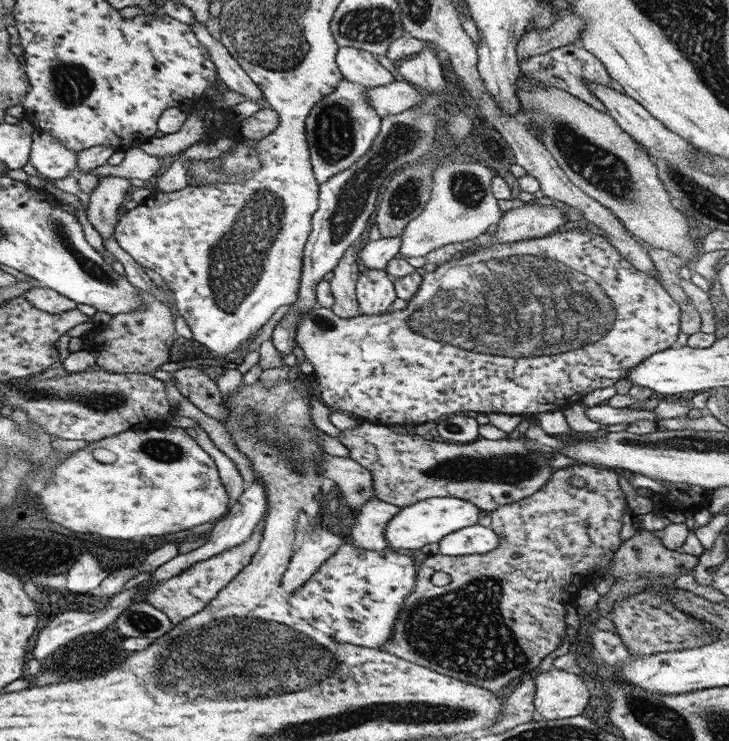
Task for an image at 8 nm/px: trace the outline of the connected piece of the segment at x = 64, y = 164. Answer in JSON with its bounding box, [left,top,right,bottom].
[28,130,78,180]

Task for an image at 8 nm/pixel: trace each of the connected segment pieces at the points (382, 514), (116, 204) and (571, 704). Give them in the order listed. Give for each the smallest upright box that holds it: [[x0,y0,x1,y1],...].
[[345,497,400,552],[87,176,130,240],[535,668,591,720]]

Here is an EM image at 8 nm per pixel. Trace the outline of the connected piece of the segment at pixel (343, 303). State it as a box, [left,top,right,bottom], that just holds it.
[328,238,362,319]

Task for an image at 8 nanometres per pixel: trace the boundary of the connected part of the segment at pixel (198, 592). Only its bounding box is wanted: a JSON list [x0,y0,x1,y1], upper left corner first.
[143,510,268,625]

